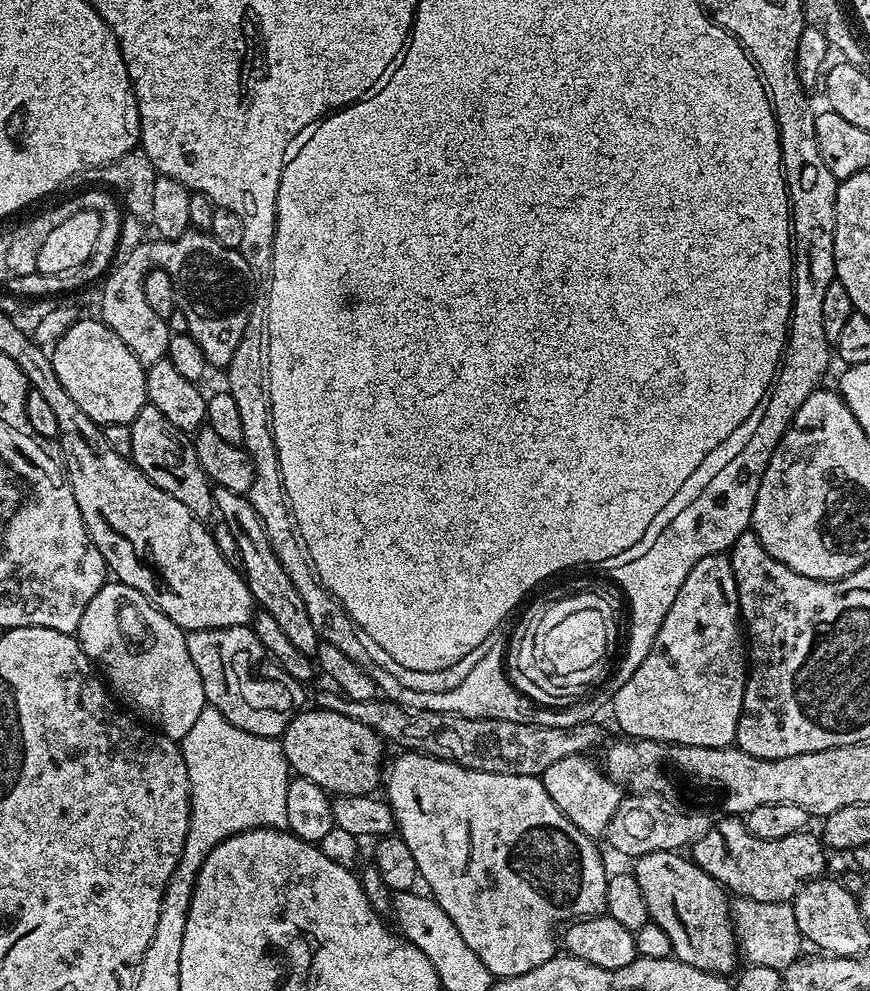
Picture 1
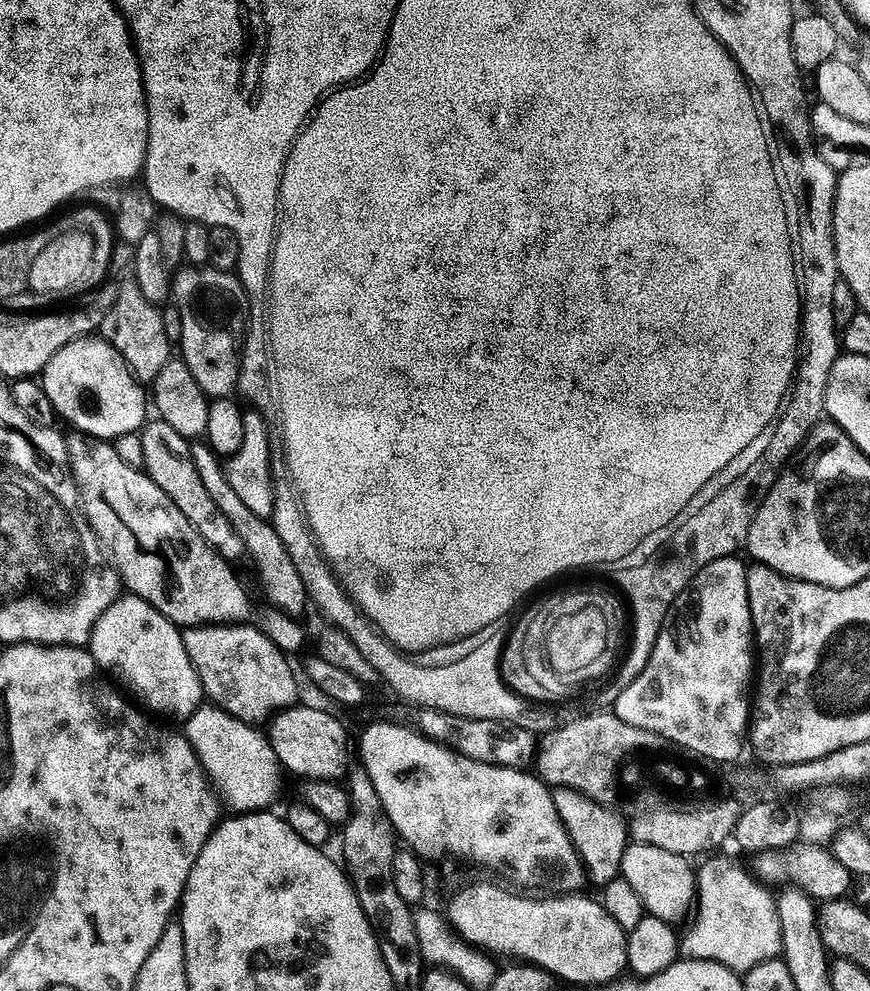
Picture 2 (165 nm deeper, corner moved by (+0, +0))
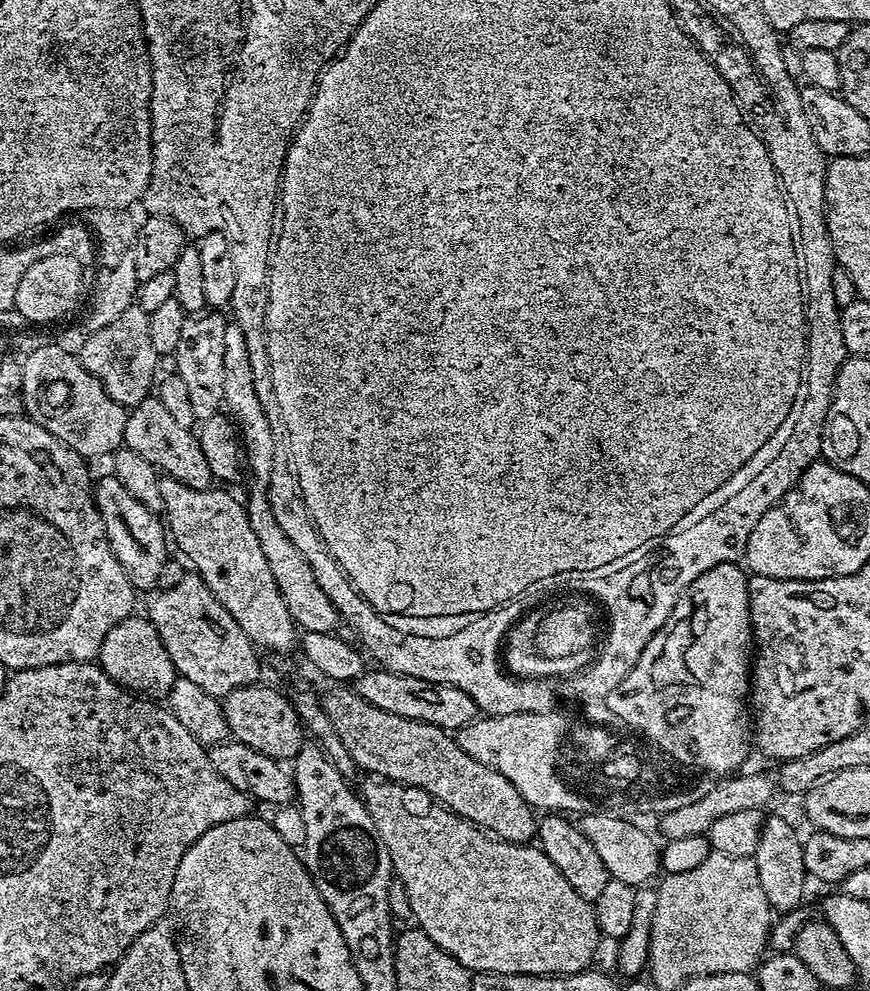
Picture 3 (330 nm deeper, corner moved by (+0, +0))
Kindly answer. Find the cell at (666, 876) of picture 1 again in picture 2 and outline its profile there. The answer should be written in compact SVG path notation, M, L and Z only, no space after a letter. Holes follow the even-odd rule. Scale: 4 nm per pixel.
M636 844L624 850L620 863L623 879L634 886L638 898L642 898L645 913L659 919L677 922L684 916L684 911L691 909L694 904L694 868L686 862L685 857L670 854L670 850L658 850L649 844Z

